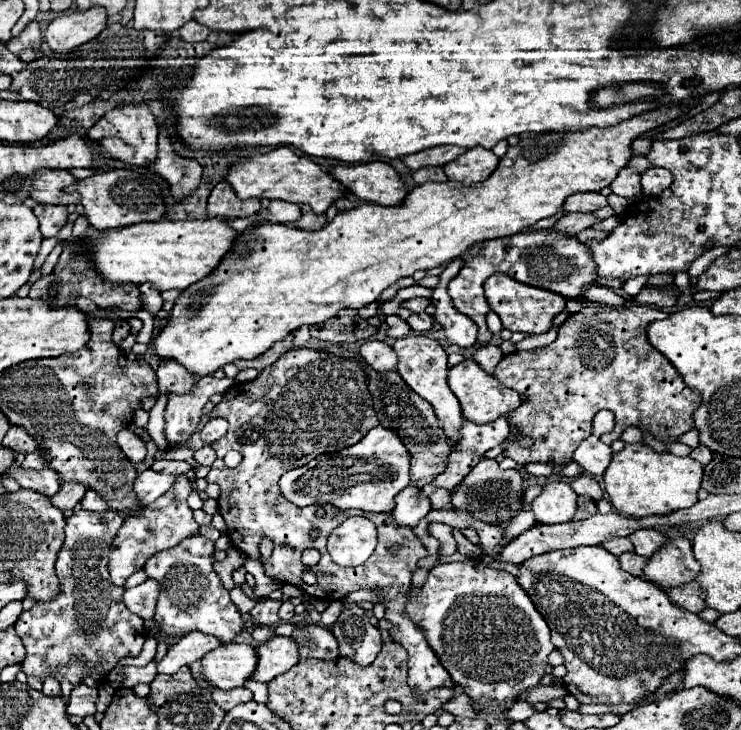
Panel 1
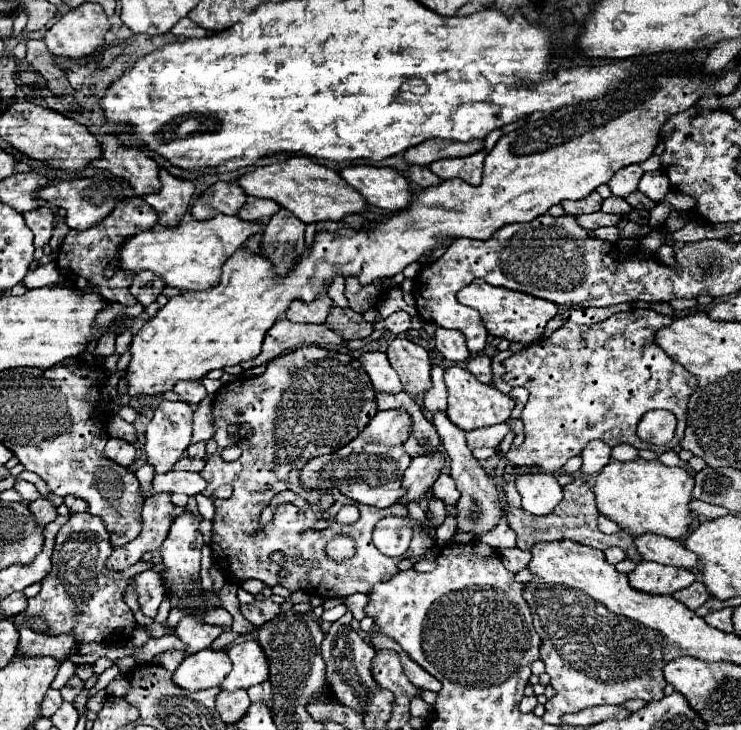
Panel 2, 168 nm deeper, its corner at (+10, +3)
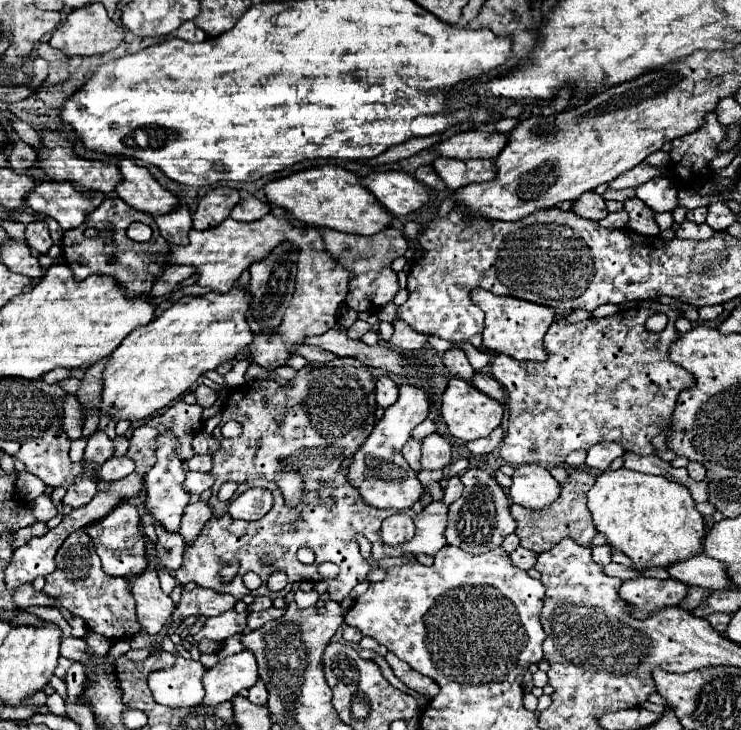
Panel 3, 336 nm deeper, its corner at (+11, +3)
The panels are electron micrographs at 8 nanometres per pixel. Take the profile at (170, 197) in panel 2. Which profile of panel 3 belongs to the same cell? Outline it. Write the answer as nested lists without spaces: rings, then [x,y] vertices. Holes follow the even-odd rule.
[[[185,205],[177,207],[175,211],[167,215],[155,217],[157,227],[161,231],[161,237],[167,239],[171,245],[185,245],[189,243],[189,231],[191,231],[191,213]]]

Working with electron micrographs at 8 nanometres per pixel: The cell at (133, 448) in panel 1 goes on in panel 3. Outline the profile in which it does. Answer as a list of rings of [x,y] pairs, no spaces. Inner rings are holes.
[[[113,457],[105,461],[103,467],[99,469],[99,479],[103,483],[111,483],[121,477],[127,477],[129,473],[133,473],[133,469],[135,469],[135,463],[129,457]]]

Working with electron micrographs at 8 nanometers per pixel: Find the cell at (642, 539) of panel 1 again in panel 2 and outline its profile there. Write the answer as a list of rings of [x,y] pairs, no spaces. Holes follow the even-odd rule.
[[[646,533],[646,535],[638,535],[634,539],[634,545],[638,549],[638,553],[642,555],[642,559],[648,561],[658,561],[662,565],[676,565],[676,567],[688,567],[688,569],[696,569],[696,555],[690,553],[682,543],[656,535],[656,533]]]

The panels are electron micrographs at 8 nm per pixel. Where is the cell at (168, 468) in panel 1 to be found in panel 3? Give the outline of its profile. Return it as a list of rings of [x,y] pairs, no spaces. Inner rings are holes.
[[[195,455],[189,459],[185,465],[185,471],[211,471],[213,467],[213,457],[211,455]]]

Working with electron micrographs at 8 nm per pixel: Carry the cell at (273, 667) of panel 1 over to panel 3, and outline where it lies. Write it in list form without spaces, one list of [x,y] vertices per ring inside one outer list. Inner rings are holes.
[[[241,651],[227,659],[221,659],[203,677],[205,697],[201,705],[219,705],[233,699],[241,689],[255,685],[259,679],[255,657],[249,651]]]

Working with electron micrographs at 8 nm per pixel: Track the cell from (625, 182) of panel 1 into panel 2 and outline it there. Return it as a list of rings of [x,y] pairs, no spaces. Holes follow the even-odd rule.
[[[640,165],[624,167],[622,171],[618,171],[618,175],[614,175],[614,179],[610,179],[608,187],[616,197],[628,197],[630,193],[636,191],[642,175],[644,175],[644,171],[640,169]]]

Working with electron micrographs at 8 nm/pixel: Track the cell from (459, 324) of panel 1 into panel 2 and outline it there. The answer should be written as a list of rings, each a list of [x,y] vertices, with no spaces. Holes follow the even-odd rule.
[[[436,325],[434,339],[436,339],[436,349],[444,355],[444,359],[460,363],[460,361],[466,361],[470,357],[464,335],[460,331],[450,331],[446,327]]]

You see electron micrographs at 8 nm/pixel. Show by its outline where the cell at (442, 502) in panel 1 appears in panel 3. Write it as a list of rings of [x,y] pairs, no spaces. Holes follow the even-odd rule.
[[[451,477],[451,479],[449,479],[449,485],[447,485],[447,489],[445,489],[443,503],[445,503],[445,505],[451,505],[453,501],[457,501],[457,499],[461,497],[461,493],[463,493],[463,483],[459,481],[459,477]]]

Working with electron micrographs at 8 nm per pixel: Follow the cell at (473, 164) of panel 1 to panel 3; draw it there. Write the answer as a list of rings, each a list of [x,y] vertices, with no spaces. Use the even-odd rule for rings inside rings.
[[[437,157],[433,163],[437,175],[447,183],[451,191],[457,191],[471,183],[485,183],[495,177],[495,161],[481,159],[447,159]]]

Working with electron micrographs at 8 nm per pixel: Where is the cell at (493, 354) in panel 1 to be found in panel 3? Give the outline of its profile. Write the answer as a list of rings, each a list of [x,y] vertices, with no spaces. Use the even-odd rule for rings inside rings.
[[[475,373],[475,379],[473,379],[473,385],[485,393],[487,397],[499,401],[499,403],[505,403],[507,397],[505,397],[505,389],[501,387],[501,383],[497,383],[493,377],[485,375],[485,373]]]

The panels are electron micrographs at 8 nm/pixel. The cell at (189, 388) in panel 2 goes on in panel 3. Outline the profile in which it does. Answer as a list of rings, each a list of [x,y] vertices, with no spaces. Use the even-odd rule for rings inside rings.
[[[199,385],[197,389],[195,389],[195,397],[197,397],[197,403],[201,405],[201,407],[213,407],[213,403],[217,401],[217,391],[215,389],[211,389],[211,387],[205,387],[205,385]]]

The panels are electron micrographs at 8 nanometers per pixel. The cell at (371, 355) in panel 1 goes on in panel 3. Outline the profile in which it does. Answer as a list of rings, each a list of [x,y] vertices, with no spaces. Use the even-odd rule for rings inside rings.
[[[381,377],[377,381],[377,391],[375,393],[377,393],[377,405],[383,407],[383,409],[387,409],[387,407],[391,407],[397,401],[399,389],[397,389],[397,385],[395,385],[393,379]]]

